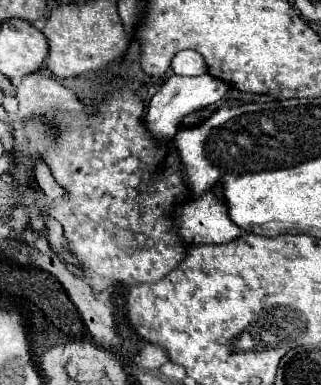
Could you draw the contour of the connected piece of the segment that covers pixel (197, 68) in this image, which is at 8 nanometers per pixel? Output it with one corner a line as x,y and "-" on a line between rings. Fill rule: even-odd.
184,49
180,51
174,61
172,61
172,71
176,75
190,75
190,77
196,77
196,75
202,75
206,73
206,63
202,59
202,55
198,51
192,51
192,49

